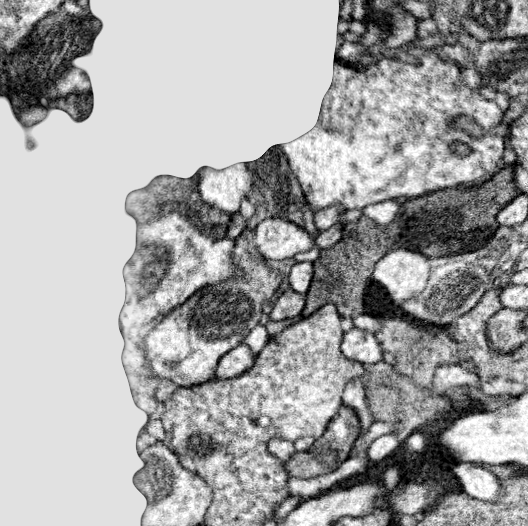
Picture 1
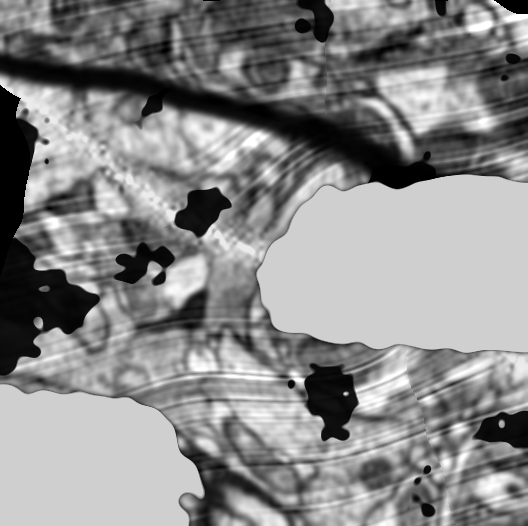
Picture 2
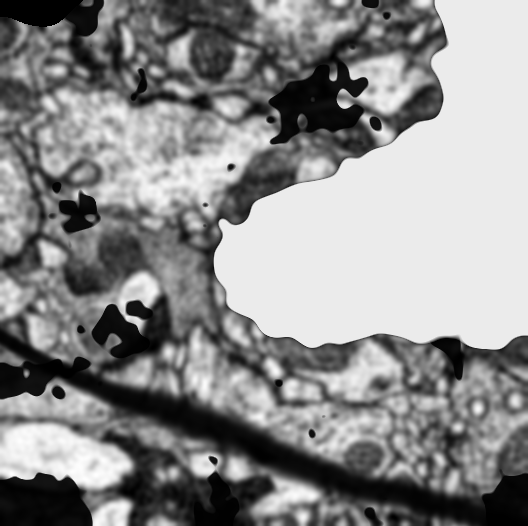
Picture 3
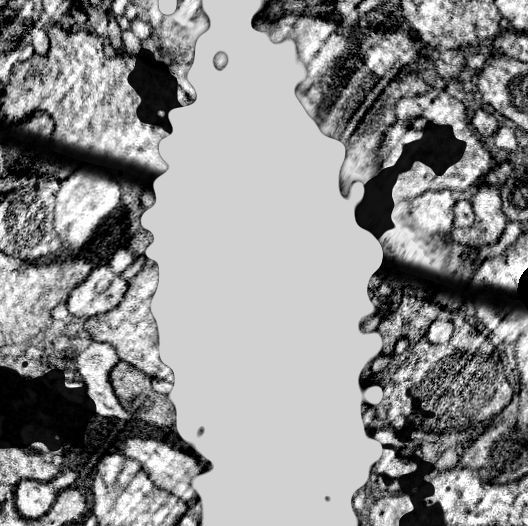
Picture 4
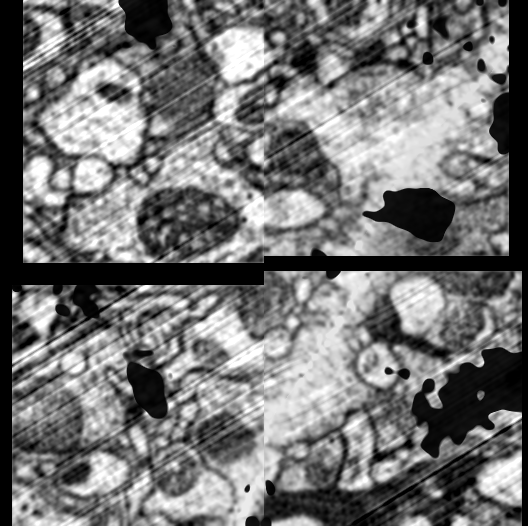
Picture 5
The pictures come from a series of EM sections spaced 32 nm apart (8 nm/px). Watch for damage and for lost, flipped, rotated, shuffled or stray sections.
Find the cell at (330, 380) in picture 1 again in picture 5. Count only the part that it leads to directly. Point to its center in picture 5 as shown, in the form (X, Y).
(246, 429)

